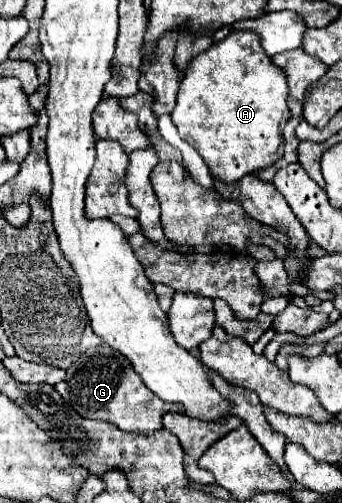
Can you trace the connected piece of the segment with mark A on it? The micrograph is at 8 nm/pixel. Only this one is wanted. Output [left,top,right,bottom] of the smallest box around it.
[171,32,291,182]

